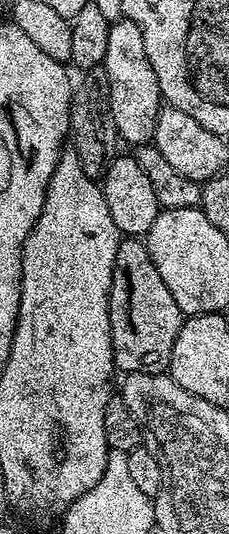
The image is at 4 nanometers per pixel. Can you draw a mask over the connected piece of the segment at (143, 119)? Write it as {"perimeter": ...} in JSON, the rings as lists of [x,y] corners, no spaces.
{"perimeter":[[[124,17],[111,23],[109,44],[105,48],[102,66],[108,73],[109,104],[118,137],[124,143],[131,142],[132,147],[148,145],[155,136],[161,95],[157,84],[157,72],[153,72],[153,64],[149,64],[149,56],[145,56],[145,40],[137,24]]]}

